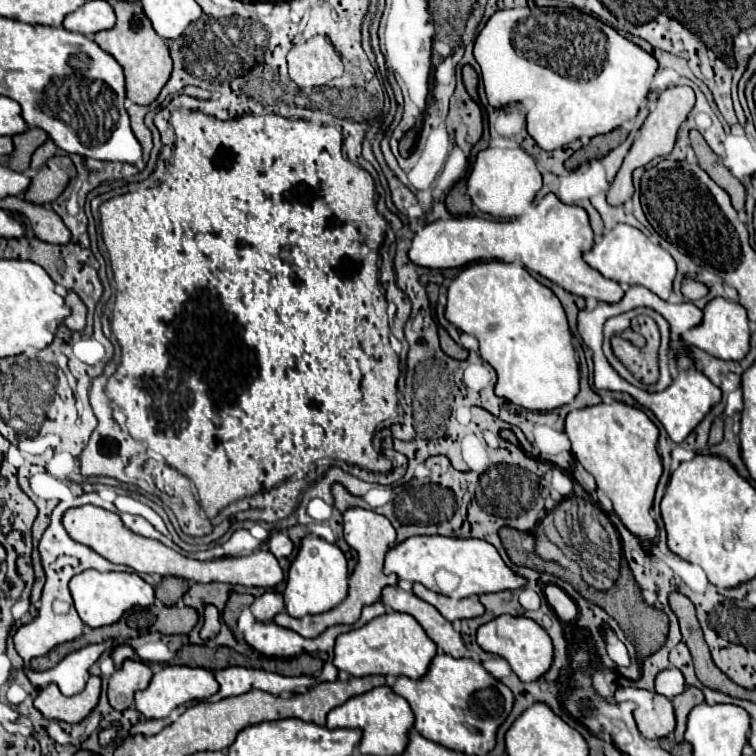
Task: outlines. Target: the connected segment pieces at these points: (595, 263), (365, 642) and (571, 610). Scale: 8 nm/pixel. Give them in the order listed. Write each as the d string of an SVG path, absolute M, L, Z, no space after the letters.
M617 224L613 230L605 232L599 242L593 244L591 250L583 254L583 260L599 270L605 278L615 280L619 284L639 284L655 292L659 298L667 300L671 290L673 290L673 280L677 274L675 260L671 258L669 252L665 252L661 246L653 244L641 230L629 226L629 224Z
M389 610L385 612L385 616L377 616L361 628L337 636L333 664L351 676L391 674L421 678L427 672L427 666L435 654L437 654L435 642L425 634L421 624L413 616Z
M547 584L543 592L545 592L545 598L547 598L549 606L557 612L557 616L559 616L567 626L573 628L575 618L577 618L577 614L579 614L577 604L575 604L559 586L555 586L555 584Z

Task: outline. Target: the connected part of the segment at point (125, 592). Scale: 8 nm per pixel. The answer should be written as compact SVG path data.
M85 570L71 578L69 582L71 596L75 600L75 610L83 624L89 628L101 628L115 624L125 610L133 606L149 606L155 600L153 586L149 586L139 574L135 572L97 572L97 570Z

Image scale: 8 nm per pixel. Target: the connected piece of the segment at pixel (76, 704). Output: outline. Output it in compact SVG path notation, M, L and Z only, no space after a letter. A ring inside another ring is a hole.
M91 676L83 692L75 696L63 696L55 684L49 684L47 688L39 690L39 696L35 698L35 708L49 720L63 720L67 724L77 724L83 718L91 714L91 710L99 702L101 692L101 680L97 676Z

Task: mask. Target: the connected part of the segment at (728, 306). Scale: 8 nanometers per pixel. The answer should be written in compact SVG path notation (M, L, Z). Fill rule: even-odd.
M721 296L713 298L707 302L703 308L703 320L697 324L697 328L691 328L685 332L683 342L689 346L697 346L705 350L707 354L723 360L741 360L749 352L749 320L747 320L747 310L739 302L725 300Z

